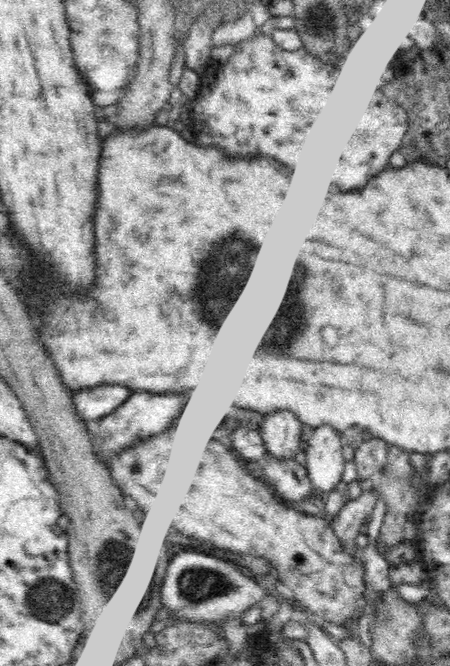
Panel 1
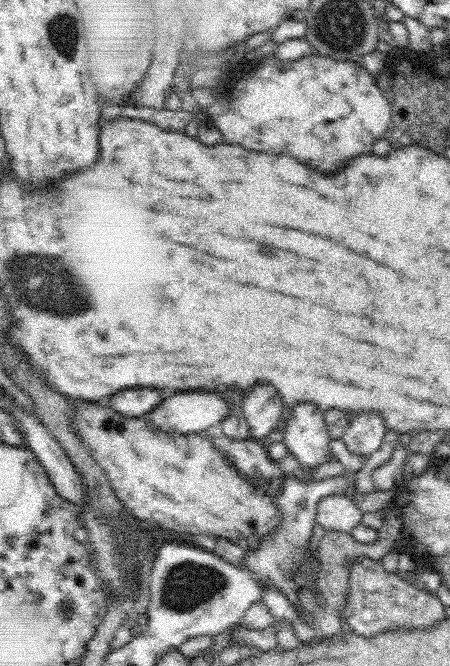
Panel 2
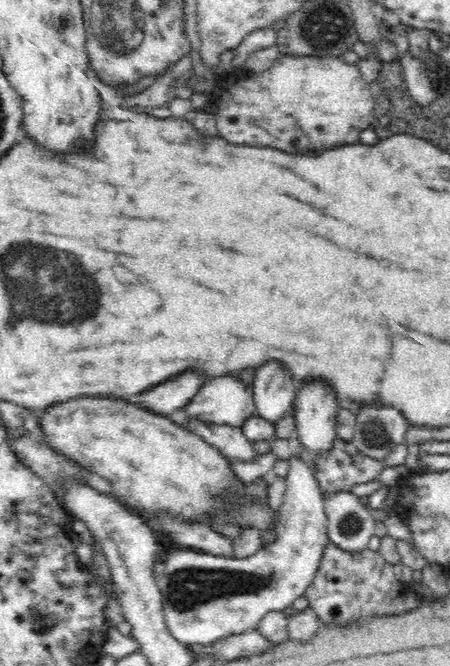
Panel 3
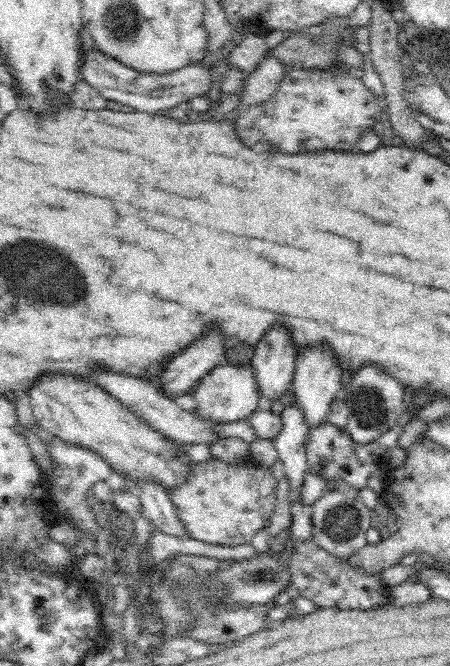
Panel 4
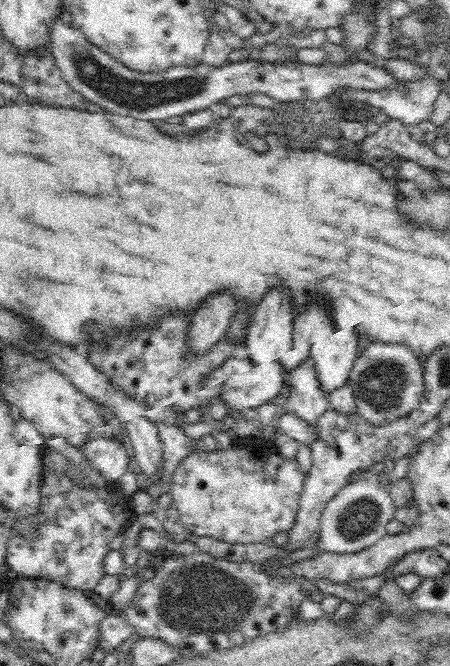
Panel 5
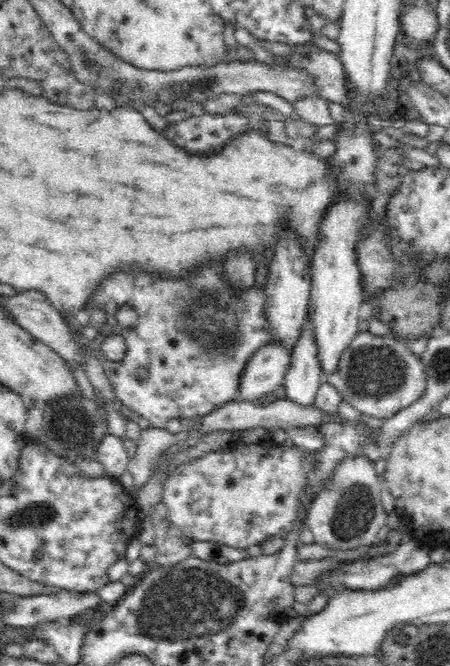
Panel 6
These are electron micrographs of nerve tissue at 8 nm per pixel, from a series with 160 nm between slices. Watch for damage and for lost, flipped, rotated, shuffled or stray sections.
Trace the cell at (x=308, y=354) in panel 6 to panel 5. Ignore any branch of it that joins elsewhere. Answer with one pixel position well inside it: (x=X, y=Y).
(x=309, y=399)

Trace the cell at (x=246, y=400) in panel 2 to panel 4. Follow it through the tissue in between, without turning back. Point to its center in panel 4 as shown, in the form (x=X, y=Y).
(x=275, y=360)

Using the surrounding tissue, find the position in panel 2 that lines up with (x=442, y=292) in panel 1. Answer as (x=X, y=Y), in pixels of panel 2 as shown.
(x=427, y=285)

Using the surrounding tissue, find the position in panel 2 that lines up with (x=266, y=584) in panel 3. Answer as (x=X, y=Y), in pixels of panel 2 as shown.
(x=256, y=579)

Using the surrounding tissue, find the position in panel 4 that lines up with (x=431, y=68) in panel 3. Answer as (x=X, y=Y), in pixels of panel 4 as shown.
(x=443, y=76)

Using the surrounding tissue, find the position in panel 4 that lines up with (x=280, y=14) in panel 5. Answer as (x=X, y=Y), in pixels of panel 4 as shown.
(x=291, y=11)

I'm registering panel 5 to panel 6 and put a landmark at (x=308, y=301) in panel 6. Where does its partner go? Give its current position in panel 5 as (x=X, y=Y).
(x=299, y=305)

